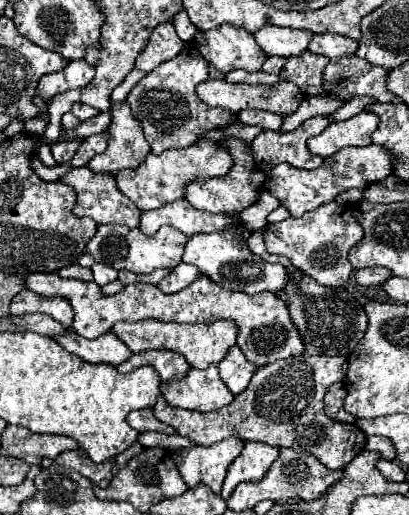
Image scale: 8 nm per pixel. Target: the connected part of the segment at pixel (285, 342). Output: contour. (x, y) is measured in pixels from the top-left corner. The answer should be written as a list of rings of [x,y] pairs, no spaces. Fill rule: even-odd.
[[[30,273],[24,279],[24,289],[30,289],[46,297],[54,297],[54,295],[66,297],[74,307],[72,327],[78,335],[86,339],[96,339],[108,333],[118,321],[132,323],[132,321],[142,321],[142,319],[156,319],[156,321],[170,321],[170,323],[212,323],[216,319],[232,319],[240,327],[238,347],[242,349],[246,359],[256,367],[304,353],[304,343],[300,339],[300,333],[288,313],[286,303],[280,297],[276,297],[274,293],[260,293],[260,295],[248,297],[246,293],[228,291],[220,287],[206,275],[200,275],[188,287],[172,295],[164,295],[160,293],[158,287],[148,285],[148,283],[132,283],[132,285],[126,285],[116,295],[106,297],[102,295],[100,287],[94,281],[86,283],[78,279],[62,279],[54,273]]]

